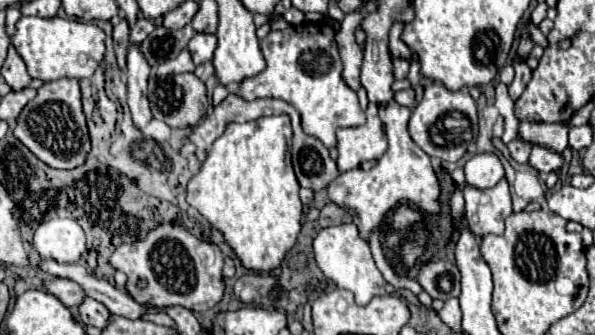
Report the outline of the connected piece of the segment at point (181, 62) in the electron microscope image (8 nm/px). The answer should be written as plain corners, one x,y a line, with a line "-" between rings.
184,49
176,59
170,59
170,61
159,65
157,77
168,77
174,73
193,73
195,68
192,59
190,59
190,53

